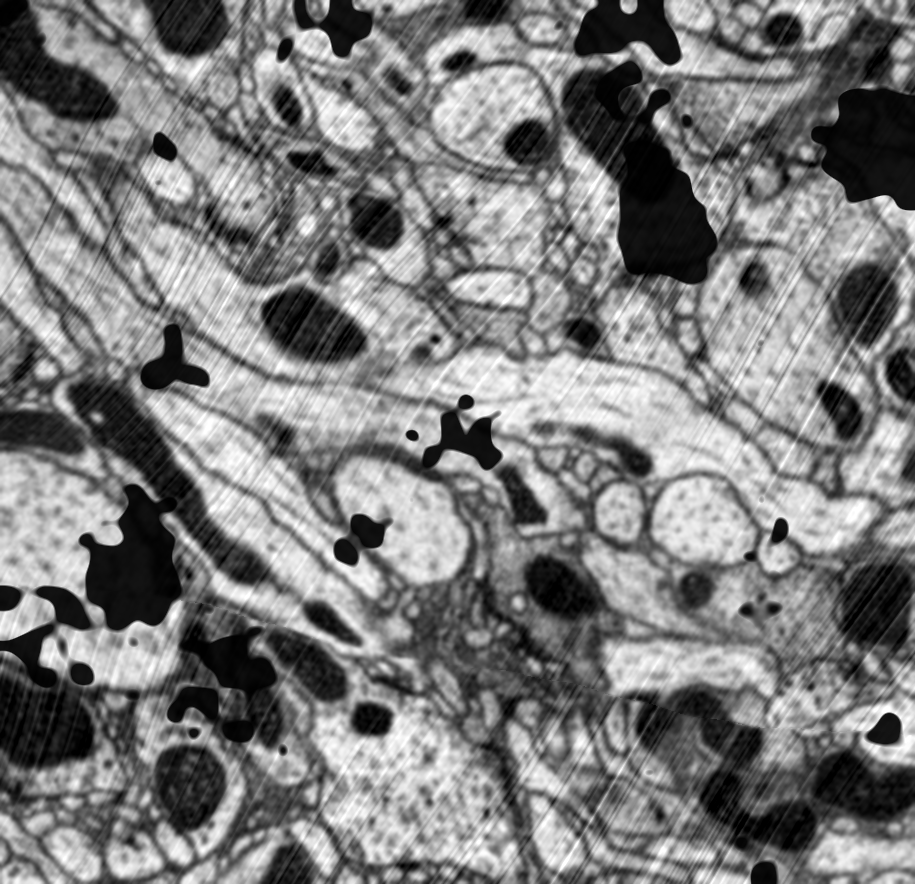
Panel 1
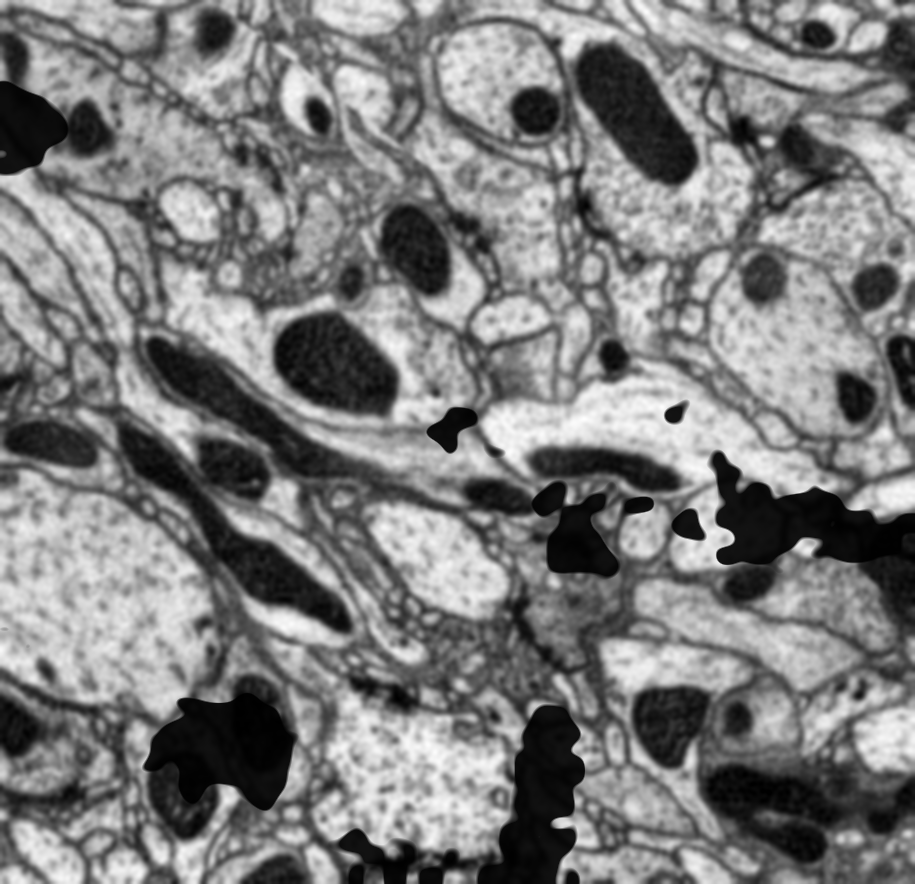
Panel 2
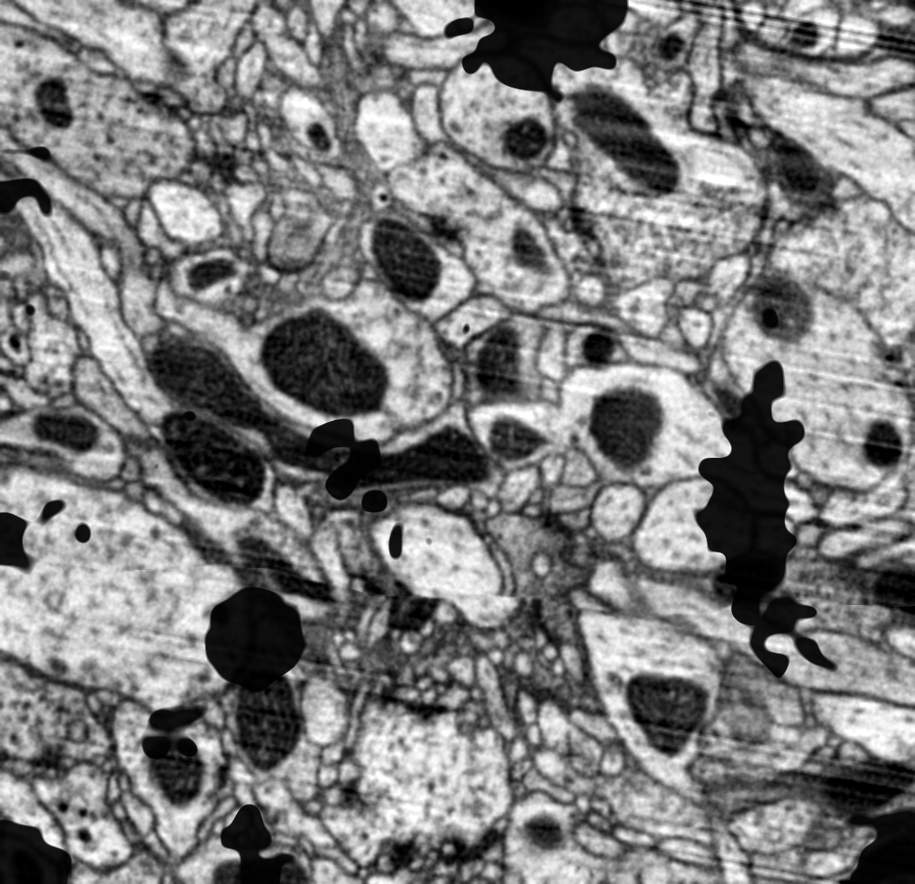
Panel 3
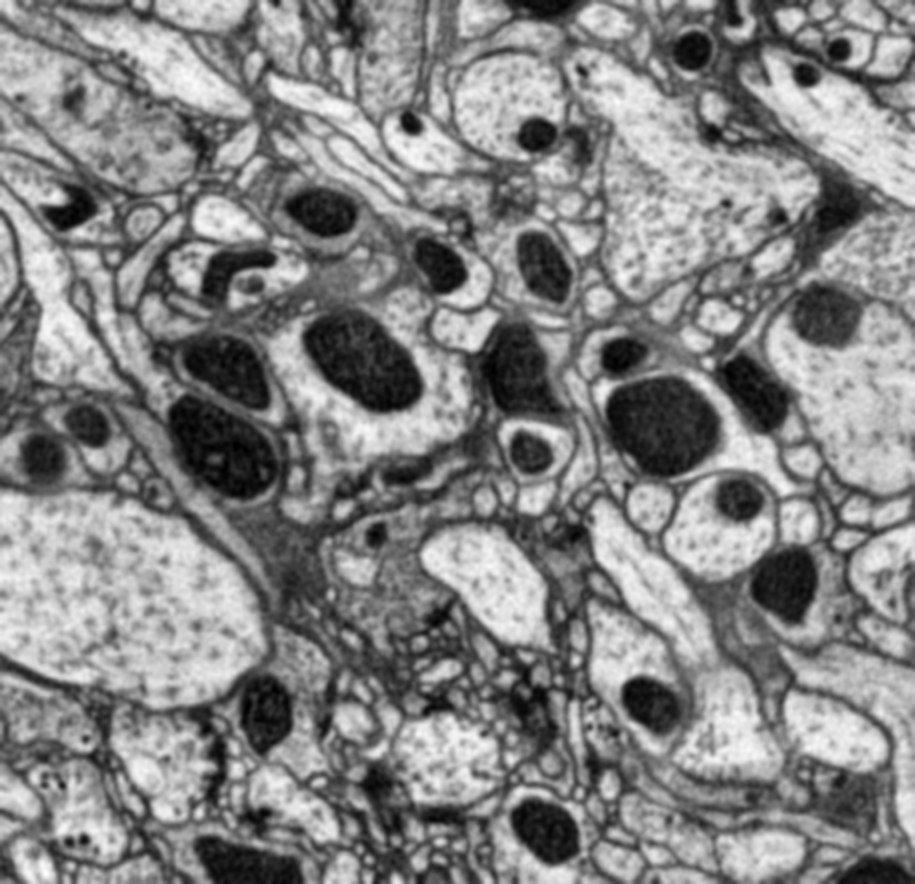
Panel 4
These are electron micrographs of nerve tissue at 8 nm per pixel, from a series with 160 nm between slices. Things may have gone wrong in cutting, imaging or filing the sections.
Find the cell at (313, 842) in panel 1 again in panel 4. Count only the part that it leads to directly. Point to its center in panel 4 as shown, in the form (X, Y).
(341, 879)

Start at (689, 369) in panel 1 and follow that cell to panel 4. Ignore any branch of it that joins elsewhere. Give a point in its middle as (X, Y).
(666, 308)

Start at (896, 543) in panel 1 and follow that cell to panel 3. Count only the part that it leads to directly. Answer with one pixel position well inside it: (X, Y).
(842, 544)

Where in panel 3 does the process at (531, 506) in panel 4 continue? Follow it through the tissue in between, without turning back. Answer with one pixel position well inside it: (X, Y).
(518, 487)

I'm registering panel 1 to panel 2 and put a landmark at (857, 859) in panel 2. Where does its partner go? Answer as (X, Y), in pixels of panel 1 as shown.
(853, 850)

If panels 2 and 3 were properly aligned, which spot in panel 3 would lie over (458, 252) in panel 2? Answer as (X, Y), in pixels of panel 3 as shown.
(431, 251)

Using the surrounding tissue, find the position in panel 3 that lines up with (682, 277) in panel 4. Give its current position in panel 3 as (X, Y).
(667, 276)

